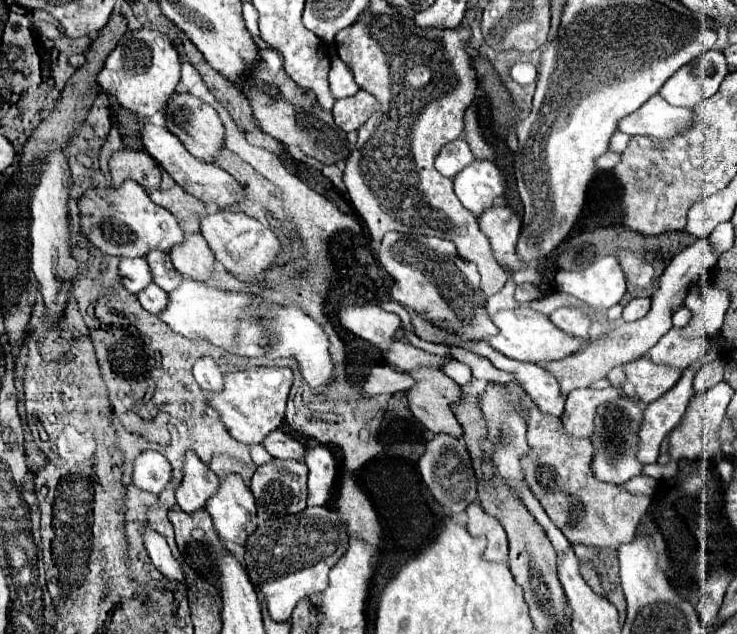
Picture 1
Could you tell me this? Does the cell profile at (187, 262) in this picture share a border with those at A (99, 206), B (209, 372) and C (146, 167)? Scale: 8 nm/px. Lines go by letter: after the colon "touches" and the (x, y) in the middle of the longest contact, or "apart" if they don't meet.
A: touches (177, 244)
B: apart
C: apart

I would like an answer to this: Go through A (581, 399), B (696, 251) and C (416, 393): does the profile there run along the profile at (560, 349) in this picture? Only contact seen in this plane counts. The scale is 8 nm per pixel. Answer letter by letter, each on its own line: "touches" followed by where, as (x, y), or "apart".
A: apart
B: touches (562, 359)
C: apart

